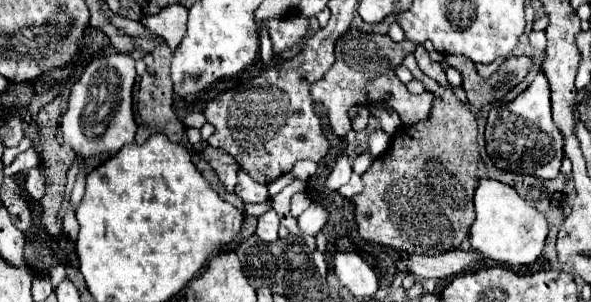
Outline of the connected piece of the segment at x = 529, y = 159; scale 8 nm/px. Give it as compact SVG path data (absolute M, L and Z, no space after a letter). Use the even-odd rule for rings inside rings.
M542 73L514 101L490 109L486 123L486 151L498 169L520 175L536 175L542 179L554 179L560 173L560 163L564 157L562 147L562 133L552 121L550 89Z

